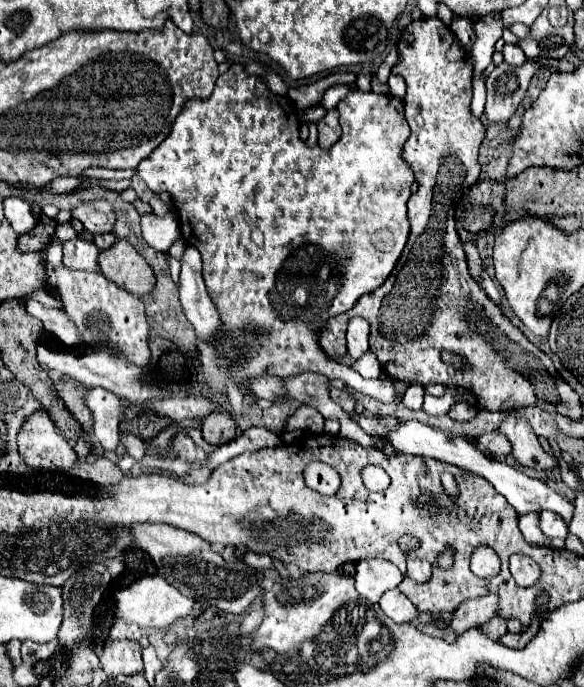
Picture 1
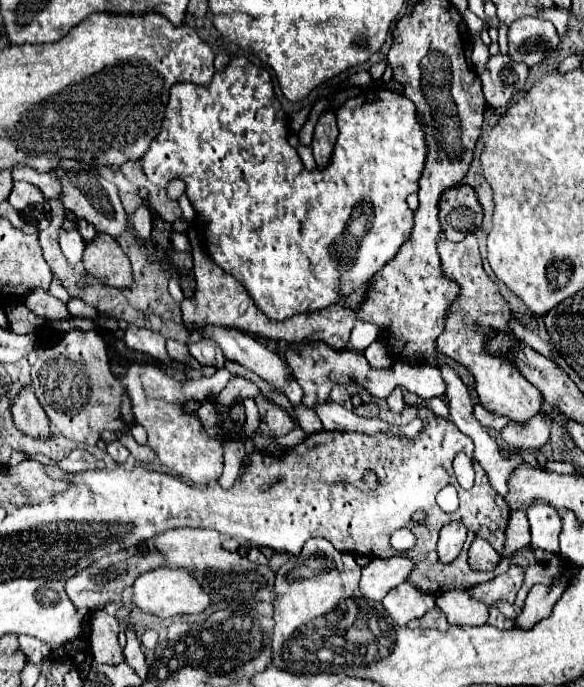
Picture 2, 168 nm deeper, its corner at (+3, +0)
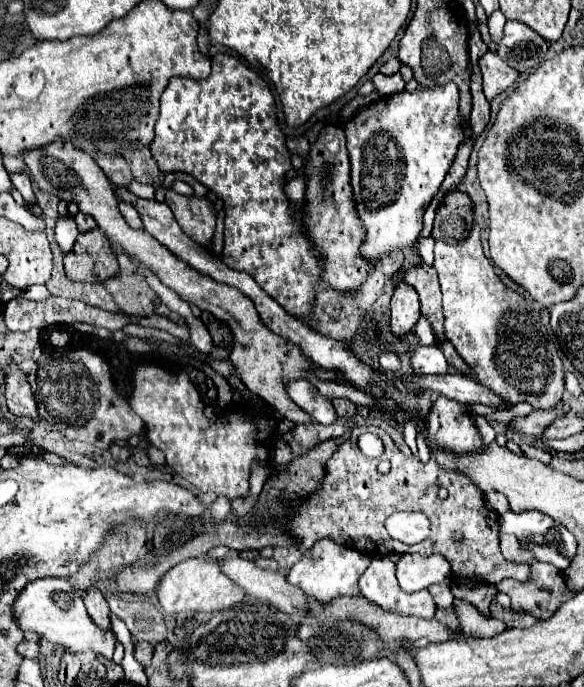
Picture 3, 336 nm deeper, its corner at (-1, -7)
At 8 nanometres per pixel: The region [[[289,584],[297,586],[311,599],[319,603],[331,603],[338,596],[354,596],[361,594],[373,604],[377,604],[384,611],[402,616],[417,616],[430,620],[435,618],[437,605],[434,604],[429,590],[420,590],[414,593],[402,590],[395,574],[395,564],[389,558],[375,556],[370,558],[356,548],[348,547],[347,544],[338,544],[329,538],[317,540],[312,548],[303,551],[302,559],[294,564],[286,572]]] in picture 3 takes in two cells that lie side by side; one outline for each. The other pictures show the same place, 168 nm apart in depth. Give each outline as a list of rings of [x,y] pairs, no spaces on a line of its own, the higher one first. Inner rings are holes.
[[[322,538],[317,540],[308,551],[303,551],[302,559],[294,564],[286,575],[289,584],[300,588],[311,599],[321,604],[331,603],[332,599],[338,596],[361,594],[359,579],[369,564],[371,558],[363,552],[356,551],[356,548],[348,547],[347,544],[338,544],[329,538]]]
[[[387,557],[371,558],[371,564],[359,579],[359,587],[361,596],[384,611],[428,620],[435,618],[438,607],[429,590],[414,593],[402,590],[397,583],[395,564]]]

